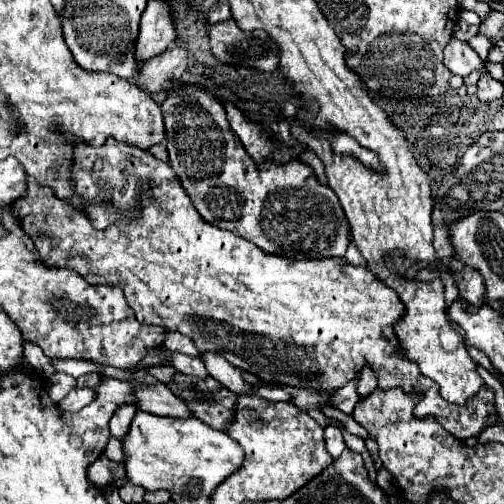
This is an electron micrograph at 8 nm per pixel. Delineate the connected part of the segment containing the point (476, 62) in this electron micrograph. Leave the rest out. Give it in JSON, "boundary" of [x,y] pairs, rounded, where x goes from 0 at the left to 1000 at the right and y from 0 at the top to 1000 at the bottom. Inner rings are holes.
{"boundary":[[[893,77],[893,85],[881,97],[881,133],[901,149],[925,153],[929,145],[937,145],[944,137],[948,141],[960,137],[960,125],[925,81]]]}

